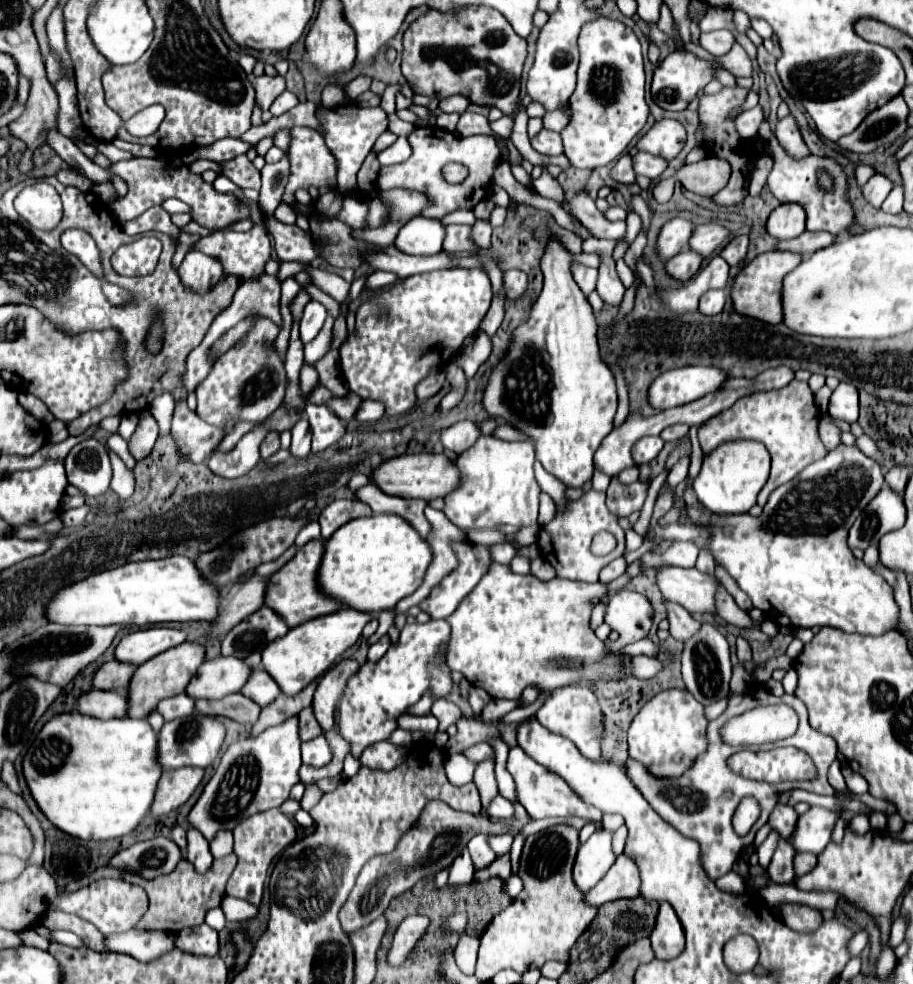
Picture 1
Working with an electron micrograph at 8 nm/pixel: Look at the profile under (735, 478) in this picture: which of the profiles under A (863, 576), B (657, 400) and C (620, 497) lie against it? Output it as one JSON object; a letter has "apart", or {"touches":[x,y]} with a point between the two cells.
{"A":{"touches":[726,514]},"B":"apart","C":"apart"}

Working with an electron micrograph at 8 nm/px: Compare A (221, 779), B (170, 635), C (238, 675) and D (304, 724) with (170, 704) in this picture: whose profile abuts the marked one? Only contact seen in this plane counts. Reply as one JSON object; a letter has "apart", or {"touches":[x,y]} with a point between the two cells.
{"A":"apart","B":"apart","C":{"touches":[189,695]},"D":"apart"}

